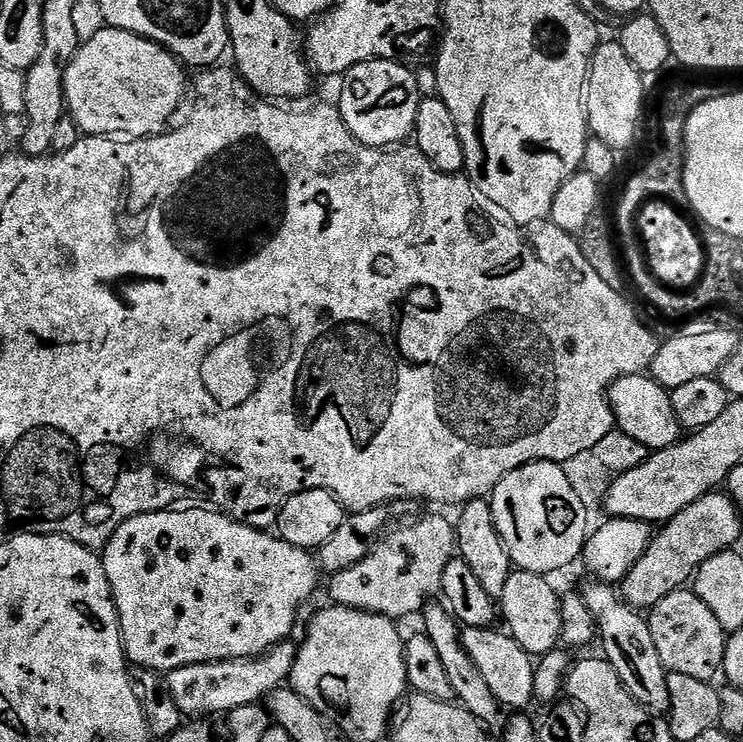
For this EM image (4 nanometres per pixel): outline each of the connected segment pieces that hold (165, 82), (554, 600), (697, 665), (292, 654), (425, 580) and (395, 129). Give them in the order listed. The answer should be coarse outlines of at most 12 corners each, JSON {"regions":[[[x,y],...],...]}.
{"regions":[[[105,26],[64,75],[84,136],[161,135],[189,91],[161,44]],[[513,570],[498,612],[529,656],[558,648],[561,593]],[[677,589],[647,617],[674,674],[712,682],[726,633],[695,590]],[[295,643],[167,673],[181,717],[260,704],[292,675]],[[453,521],[394,528],[331,577],[339,607],[401,618],[441,595]],[[371,60],[342,77],[338,107],[371,148],[400,146],[422,99],[407,63]]]}

